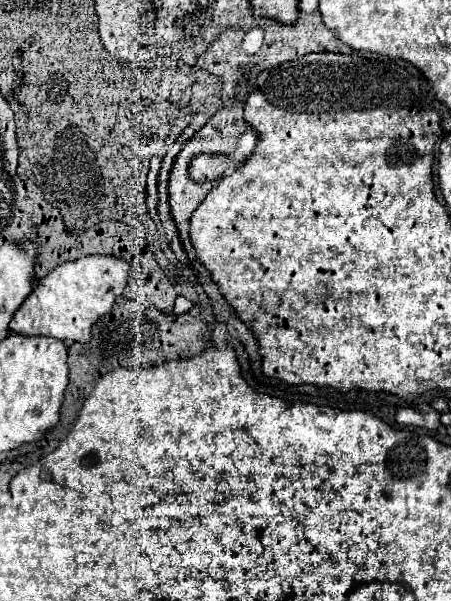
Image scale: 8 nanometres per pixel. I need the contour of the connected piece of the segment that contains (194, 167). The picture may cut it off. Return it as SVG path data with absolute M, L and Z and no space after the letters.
M199 153L191 159L189 167L189 177L193 181L219 181L223 175L229 175L235 171L243 161L235 159L233 155L223 155L223 153Z

